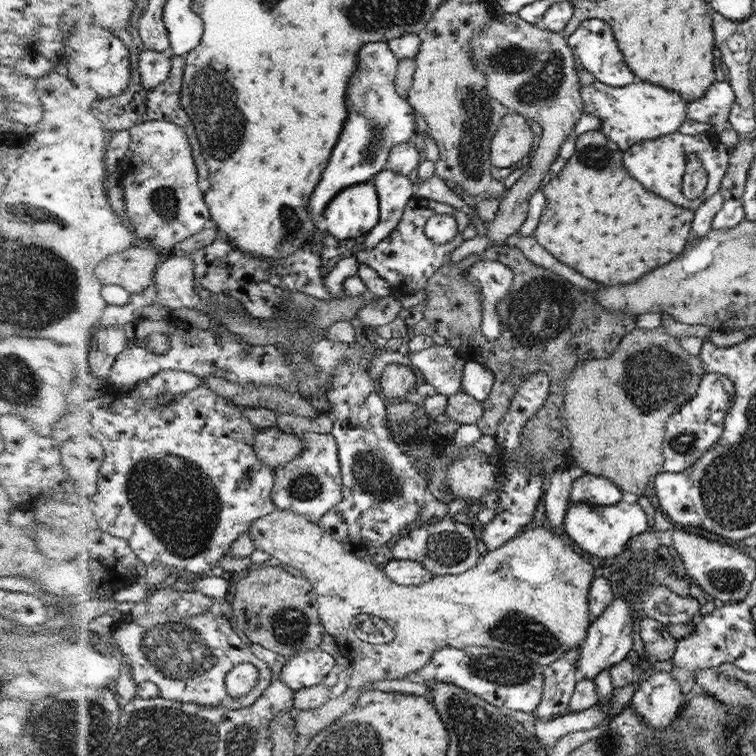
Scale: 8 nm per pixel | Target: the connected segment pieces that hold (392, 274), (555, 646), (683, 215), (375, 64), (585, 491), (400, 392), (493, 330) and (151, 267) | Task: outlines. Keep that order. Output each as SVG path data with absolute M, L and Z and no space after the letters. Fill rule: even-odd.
M422 197L413 198L405 206L405 212L397 228L389 234L385 241L378 243L378 246L374 246L374 250L361 250L359 253L354 254L358 263L370 266L378 276L386 280L386 283L394 289L398 300L400 296L416 294L420 290L425 290L428 280L448 262L450 255L462 244L462 242L450 242L439 245L426 238L424 227L426 221L433 214L449 214L453 216L460 224L457 232L462 232L470 223L468 216L464 216L463 212L455 210L449 204Z
M277 510L258 521L251 531L258 549L277 557L284 565L292 565L297 573L314 584L321 619L326 625L327 633L334 638L338 650L351 660L348 686L342 695L332 696L322 708L299 710L295 713L296 730L300 732L300 754L303 754L308 744L326 730L326 727L330 727L330 724L348 713L355 700L371 690L368 687L370 684L378 680L404 678L417 672L429 664L433 653L445 646L460 649L467 646L488 646L510 650L547 667L560 660L570 649L580 646L588 636L592 624L589 590L593 584L594 568L590 562L586 562L582 554L578 554L570 544L566 544L548 528L523 530L496 550L488 551L473 569L466 572L436 576L428 582L412 585L397 583L385 573L382 566L375 566L373 562L356 557L352 550L304 515ZM358 615L372 615L385 620L393 630L393 639L374 644L360 638L353 627L354 619Z
M602 131L581 134L571 157L542 186L547 204L532 234L556 260L610 286L634 282L684 252L695 217L692 209L676 206L630 178L622 158L621 147Z
M372 42L366 45L360 54L362 56L360 56L358 74L354 74L354 82L350 82L350 122L346 122L346 134L342 134L342 142L338 142L338 150L334 150L334 158L330 158L329 164L326 165L322 182L310 201L309 211L316 222L322 218L322 215L325 217L328 202L341 190L372 181L388 164L389 153L392 152L394 146L408 141L415 131L416 111L409 99L400 96L396 90L395 78L399 58L394 54L393 49L387 42Z
M584 474L572 485L570 503L585 502L591 505L612 506L626 499L624 492L611 480L595 474Z
M399 363L387 364L380 376L380 388L386 398L401 398L416 388L416 374L411 367Z
M477 261L472 268L468 268L466 281L478 287L480 301L482 301L481 331L486 338L494 340L500 336L500 317L496 314L498 302L504 300L508 288L514 282L512 270L497 261Z
M146 245L107 256L95 270L104 285L118 285L132 294L145 292L155 284L155 277L166 255Z

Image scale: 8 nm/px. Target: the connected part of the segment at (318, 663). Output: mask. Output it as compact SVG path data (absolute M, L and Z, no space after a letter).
M313 648L291 657L284 667L283 681L295 691L325 684L326 675L336 671L336 659L320 648Z

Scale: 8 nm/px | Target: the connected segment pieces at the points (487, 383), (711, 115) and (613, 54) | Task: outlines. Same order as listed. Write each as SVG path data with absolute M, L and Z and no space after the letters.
M478 362L466 363L462 374L462 391L480 402L484 402L490 396L493 384L497 376L489 368Z
M727 80L713 82L704 97L689 103L688 118L723 127L729 120L734 99L732 85Z
M597 18L581 22L580 28L568 38L569 46L576 51L582 68L587 70L594 80L613 87L623 87L634 82L634 73L625 62L625 57L621 48L617 46L616 36L609 23Z

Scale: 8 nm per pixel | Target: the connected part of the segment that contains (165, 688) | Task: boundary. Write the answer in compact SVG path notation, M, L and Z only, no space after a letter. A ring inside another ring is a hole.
M208 611L200 616L175 618L173 616L147 615L146 618L129 618L128 622L117 624L113 632L115 644L125 654L125 662L131 666L133 679L142 682L154 682L160 690L160 696L168 700L180 702L191 702L211 707L224 706L230 710L242 710L254 706L261 696L264 696L266 689L273 681L272 667L253 651L252 646L240 638L232 626L227 615L218 612ZM252 663L260 669L260 680L257 688L243 698L236 698L230 694L227 678L239 664Z

